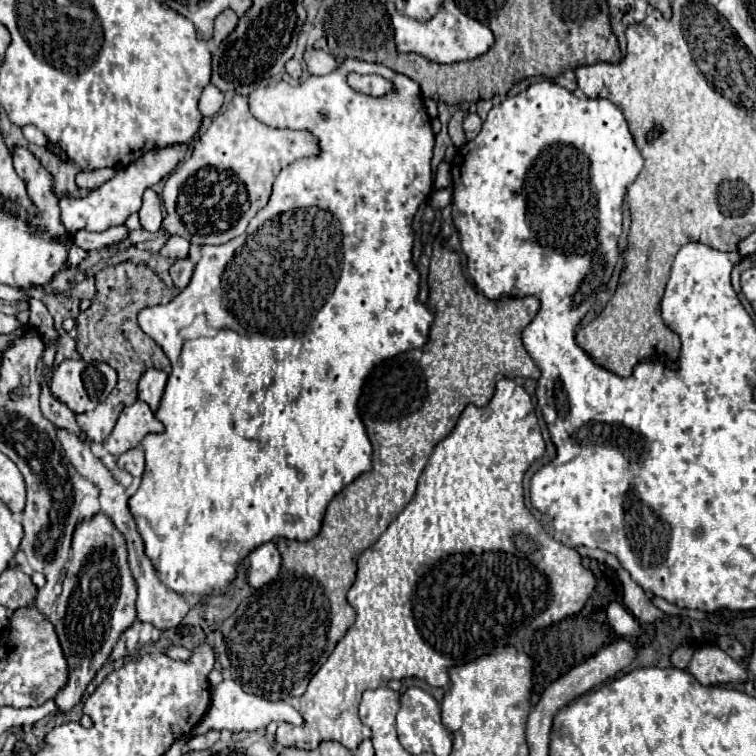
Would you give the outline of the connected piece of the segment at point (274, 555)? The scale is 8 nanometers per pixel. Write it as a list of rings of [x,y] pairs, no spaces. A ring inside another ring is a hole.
[[[264,543],[262,547],[258,547],[256,551],[250,553],[248,557],[250,561],[250,569],[248,569],[248,581],[252,587],[262,587],[266,583],[270,583],[278,571],[280,571],[280,551],[276,549],[276,543]]]

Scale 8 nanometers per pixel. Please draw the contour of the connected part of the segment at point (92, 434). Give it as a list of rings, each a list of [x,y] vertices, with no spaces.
[[[136,263],[110,265],[100,269],[94,277],[96,277],[96,297],[92,299],[90,309],[80,313],[78,317],[78,339],[76,339],[78,351],[82,359],[98,359],[114,367],[118,373],[118,385],[114,393],[110,393],[110,397],[104,403],[100,403],[96,409],[80,415],[76,413],[76,421],[80,431],[86,435],[88,443],[104,443],[112,433],[120,411],[136,401],[138,397],[136,385],[142,373],[148,367],[170,369],[170,361],[166,353],[154,339],[150,339],[138,327],[136,317],[148,305],[168,303],[172,299],[172,293],[162,283],[162,279],[146,265],[136,265]]]

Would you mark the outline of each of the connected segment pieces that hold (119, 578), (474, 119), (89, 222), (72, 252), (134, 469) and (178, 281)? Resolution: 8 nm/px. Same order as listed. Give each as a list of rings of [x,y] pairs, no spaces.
[[[104,513],[94,515],[92,521],[82,523],[74,531],[72,539],[72,563],[64,577],[64,589],[56,601],[56,615],[54,615],[54,629],[60,639],[64,657],[68,661],[68,685],[60,689],[60,693],[54,697],[60,711],[70,711],[86,691],[86,685],[94,679],[96,671],[106,663],[108,655],[112,653],[112,647],[116,645],[122,631],[126,631],[136,621],[136,583],[132,581],[132,573],[128,569],[126,561],[126,541],[122,533],[116,533],[116,527]]]
[[[470,113],[466,119],[464,119],[464,131],[466,131],[466,139],[474,139],[478,133],[480,133],[480,127],[482,127],[482,121],[478,117],[478,113]]]
[[[190,141],[184,145],[168,145],[168,149],[152,149],[132,165],[126,165],[124,169],[118,169],[118,175],[98,189],[90,191],[86,197],[64,197],[60,199],[60,221],[66,227],[70,235],[74,235],[80,229],[86,231],[106,231],[114,225],[122,225],[130,213],[138,211],[142,205],[142,193],[144,189],[156,185],[162,177],[166,177],[178,161],[184,157],[186,149],[190,147]]]
[[[70,241],[70,249],[68,249],[68,257],[66,257],[66,265],[76,267],[76,265],[80,265],[86,257],[88,257],[88,251],[80,249],[78,245],[74,245],[74,241]]]
[[[138,445],[138,447],[122,453],[118,457],[118,465],[120,465],[120,469],[126,469],[130,475],[140,477],[144,471],[144,449]]]
[[[180,259],[170,267],[170,277],[178,289],[184,289],[190,283],[192,269],[194,269],[194,265],[190,259]]]

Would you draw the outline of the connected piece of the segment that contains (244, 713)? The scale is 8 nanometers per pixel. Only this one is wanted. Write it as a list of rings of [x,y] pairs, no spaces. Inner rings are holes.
[[[224,679],[222,683],[214,685],[212,687],[212,693],[210,693],[210,709],[208,713],[204,713],[204,717],[200,719],[200,725],[196,725],[194,729],[194,735],[204,735],[208,731],[222,731],[222,729],[228,729],[228,731],[260,731],[264,729],[268,723],[294,723],[294,725],[300,725],[302,723],[302,715],[286,705],[284,701],[268,701],[268,699],[262,699],[262,697],[256,697],[256,695],[248,695],[236,681],[232,679]]]

